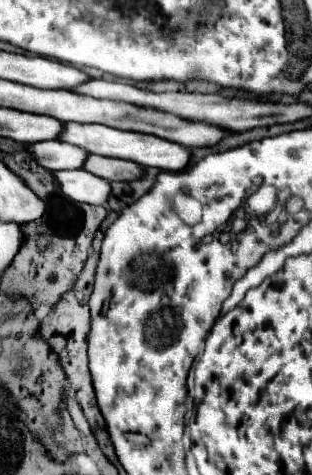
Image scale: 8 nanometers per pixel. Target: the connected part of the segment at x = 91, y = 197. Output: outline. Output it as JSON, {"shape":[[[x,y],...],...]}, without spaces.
{"shape":[[[85,169],[53,171],[53,175],[59,181],[61,191],[73,201],[89,205],[105,205],[111,195],[111,185],[101,177],[87,173]]]}

